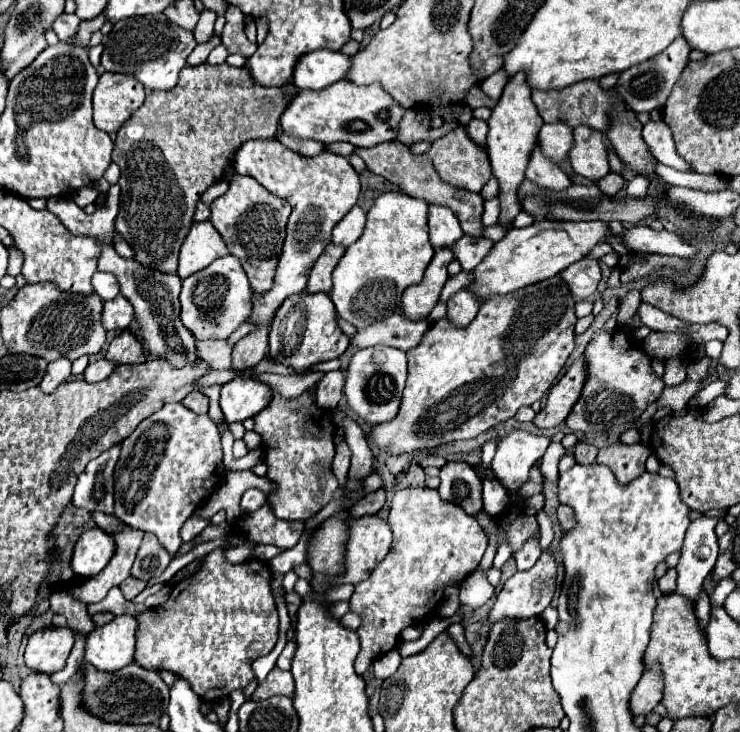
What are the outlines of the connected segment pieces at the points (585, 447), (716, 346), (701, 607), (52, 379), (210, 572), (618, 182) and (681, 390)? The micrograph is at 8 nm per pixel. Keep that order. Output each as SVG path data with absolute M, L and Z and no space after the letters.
M579 441L579 443L575 445L573 457L575 457L575 461L577 461L579 465L593 465L593 463L596 462L597 447L595 447L595 445L589 445L589 443L585 443L585 441Z
M711 340L704 344L705 354L712 360L707 376L710 376L718 365L718 359L723 348L723 343L718 340Z
M705 591L699 595L699 601L697 601L697 605L695 605L695 611L697 611L697 617L701 617L701 625L699 625L699 627L701 627L701 631L705 631L707 621L709 621L709 613L711 613L709 597L707 597Z
M57 359L49 363L43 381L39 383L39 389L43 393L55 393L55 389L65 383L71 377L71 361L69 359Z
M215 549L201 561L197 573L181 579L167 603L145 609L137 615L137 643L135 643L135 663L151 671L171 671L191 683L191 689L201 699L223 699L235 689L247 687L255 675L251 663L257 657L269 655L279 639L279 617L271 593L271 569L267 561L249 559L245 563L233 565L225 559L223 549Z
M610 171L604 178L598 182L598 186L610 197L615 196L623 187L625 181L621 174Z
M717 375L705 379L703 383L701 383L701 381L683 381L683 383L675 385L675 387L665 387L665 391L661 393L661 399L659 399L659 407L671 407L673 411L681 411L681 409L685 409L687 401L689 401L701 387L705 387L707 383L711 383L711 381L715 381L715 379L717 379Z

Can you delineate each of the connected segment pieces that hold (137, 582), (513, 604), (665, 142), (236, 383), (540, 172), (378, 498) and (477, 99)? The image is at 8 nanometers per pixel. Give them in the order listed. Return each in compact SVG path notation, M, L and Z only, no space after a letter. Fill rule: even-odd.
M127 577L121 583L121 591L123 591L123 595L125 595L127 601L131 601L135 595L139 595L145 587L147 587L147 581L141 581L141 579L135 579L135 577Z
M549 547L541 553L541 557L537 559L537 563L531 569L517 571L511 579L507 579L507 583L503 585L501 593L495 599L495 605L493 605L489 619L487 619L487 625L483 627L483 637L487 637L491 623L495 623L499 619L505 619L505 617L517 617L517 619L539 617L543 613L543 609L551 603L555 591L557 591L557 563L555 563L553 547Z
M663 121L645 123L643 131L641 131L641 137L647 143L647 149L653 153L653 157L659 163L675 167L679 171L691 171L691 165L677 155L675 143L671 139L671 131L667 129L667 125Z
M235 377L221 385L221 411L227 423L255 417L271 401L269 385L253 377Z
M539 143L535 145L535 149L529 157L525 177L531 179L533 183L537 183L543 189L561 191L561 189L567 189L571 185L569 177L553 161L547 161L547 157L543 157L543 151L539 149Z
M377 489L353 505L351 517L357 519L363 515L375 515L383 505L385 505L385 489Z
M475 85L470 89L469 93L467 93L463 104L470 106L472 109L482 106L487 106L489 109L493 109L493 107L497 105L497 101L493 101L493 99L488 98L479 85Z

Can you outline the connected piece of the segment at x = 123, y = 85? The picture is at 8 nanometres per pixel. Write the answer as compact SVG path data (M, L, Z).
M103 73L93 91L93 123L105 133L115 133L145 101L145 89L121 73Z

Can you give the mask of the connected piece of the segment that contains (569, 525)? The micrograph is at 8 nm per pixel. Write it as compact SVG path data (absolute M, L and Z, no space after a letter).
M559 505L559 509L557 509L557 519L559 519L559 525L561 525L563 531L575 529L575 517L573 517L573 509L571 509L571 507Z

